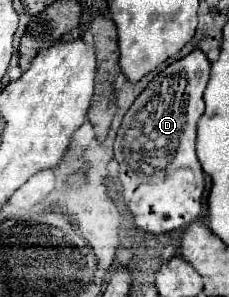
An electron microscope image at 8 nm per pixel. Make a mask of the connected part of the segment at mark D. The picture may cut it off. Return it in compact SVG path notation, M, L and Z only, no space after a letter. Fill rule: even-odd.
M193 50L181 60L175 60L147 84L147 88L139 94L139 98L127 110L123 124L117 132L115 160L121 166L127 166L127 168L119 168L123 200L131 210L131 214L135 216L135 226L145 232L151 232L151 234L171 232L175 228L191 224L201 214L205 174L195 154L195 142L197 142L197 122L205 112L203 92L209 82L209 74L211 74L211 62L207 60L203 50Z

